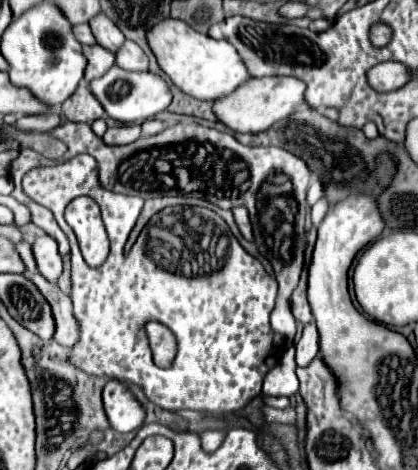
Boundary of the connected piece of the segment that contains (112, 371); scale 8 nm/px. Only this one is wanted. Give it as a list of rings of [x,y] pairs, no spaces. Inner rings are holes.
[[[79,154],[51,168],[35,168],[25,174],[23,190],[29,198],[33,198],[37,204],[43,204],[55,214],[57,224],[61,226],[61,230],[67,234],[71,242],[69,298],[73,302],[73,314],[75,318],[79,318],[79,342],[75,346],[75,356],[79,356],[79,368],[83,372],[93,376],[107,376],[121,382],[131,382],[143,388],[149,402],[165,410],[195,408],[205,412],[209,418],[231,416],[237,410],[243,410],[255,396],[259,396],[265,374],[269,372],[269,368],[275,366],[279,354],[283,354],[283,338],[281,342],[277,340],[275,344],[275,332],[269,322],[269,316],[275,308],[278,283],[265,272],[259,260],[255,260],[241,248],[241,244],[231,234],[229,226],[221,216],[205,208],[199,210],[197,206],[181,206],[181,208],[169,206],[157,212],[147,222],[133,248],[123,254],[127,236],[141,214],[143,198],[103,190],[97,180],[97,164],[91,156]],[[77,196],[89,196],[99,204],[103,224],[107,228],[107,236],[111,242],[111,252],[105,264],[97,268],[87,266],[79,250],[77,238],[63,218],[65,206]],[[195,210],[199,210],[197,212],[199,218],[193,216]],[[149,320],[163,322],[167,328],[175,328],[175,334],[179,334],[177,354],[169,368],[159,368],[153,364],[151,348],[143,328],[145,322]]]

